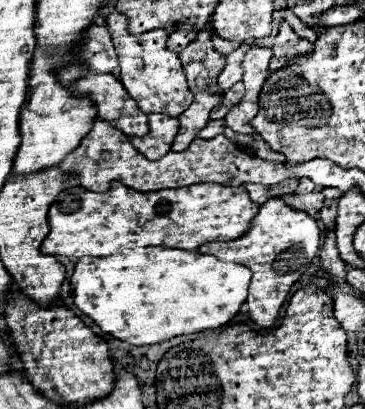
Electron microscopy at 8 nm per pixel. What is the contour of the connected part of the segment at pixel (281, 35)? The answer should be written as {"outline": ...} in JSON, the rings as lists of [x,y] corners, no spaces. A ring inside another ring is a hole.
{"outline":[[[281,20],[279,24],[279,32],[273,40],[273,58],[269,62],[271,70],[279,70],[281,66],[285,66],[287,60],[299,56],[299,54],[309,54],[311,52],[311,44],[303,38],[299,38],[293,28]]]}

